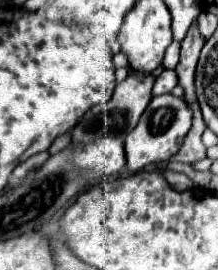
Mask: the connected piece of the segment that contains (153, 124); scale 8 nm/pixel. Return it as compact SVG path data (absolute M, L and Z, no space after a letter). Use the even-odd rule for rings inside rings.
M159 95L153 97L147 109L143 111L137 127L125 137L125 159L127 169L131 173L137 173L153 163L167 163L181 147L183 137L187 135L191 127L191 109L187 103L173 95Z

